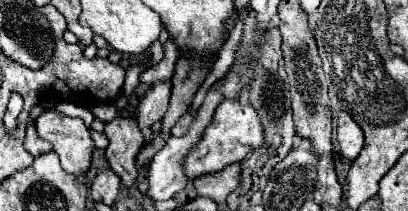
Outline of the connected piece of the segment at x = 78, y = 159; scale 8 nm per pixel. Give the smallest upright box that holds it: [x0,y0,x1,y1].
[36,112,94,176]

